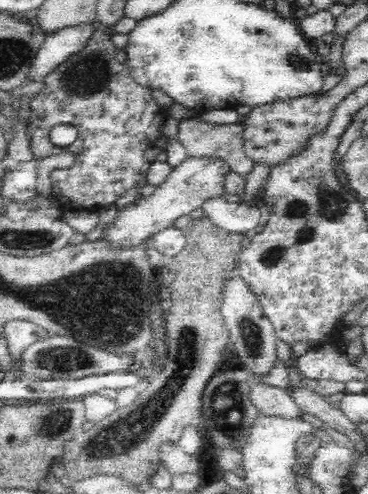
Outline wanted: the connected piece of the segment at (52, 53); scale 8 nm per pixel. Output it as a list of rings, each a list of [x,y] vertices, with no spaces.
[[[80,23],[47,34],[32,62],[25,83],[29,80],[42,80],[56,65],[60,65],[68,59],[68,56],[79,52],[88,43],[94,30],[92,24]]]

